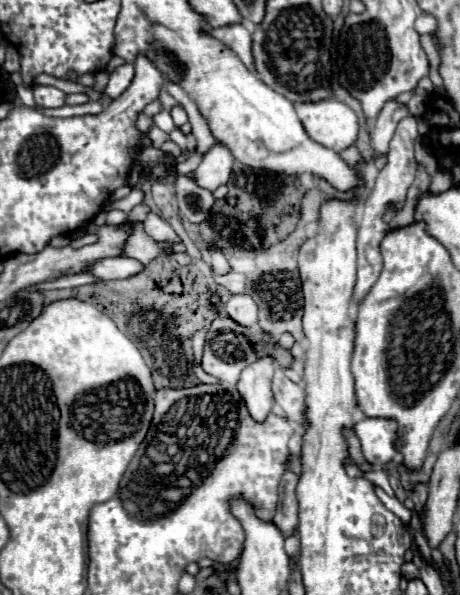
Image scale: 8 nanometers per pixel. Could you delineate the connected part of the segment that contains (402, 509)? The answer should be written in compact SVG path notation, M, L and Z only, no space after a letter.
M375 485L374 488L376 495L383 502L384 506L388 508L388 510L392 510L404 524L408 524L410 522L410 518L412 518L412 512L404 506L396 497L389 496L386 494L379 486Z

